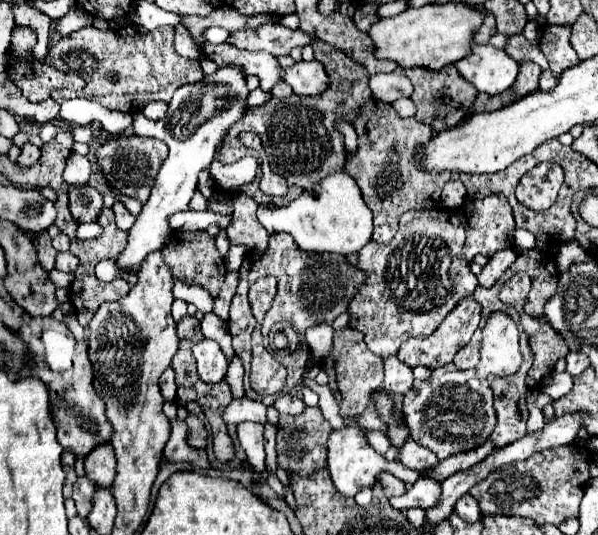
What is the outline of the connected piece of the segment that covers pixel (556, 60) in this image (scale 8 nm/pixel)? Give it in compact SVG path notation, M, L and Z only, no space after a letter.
M545 25L543 35L539 39L539 47L545 53L555 77L559 77L567 67L579 63L577 53L569 43L569 35L571 35L569 25Z

